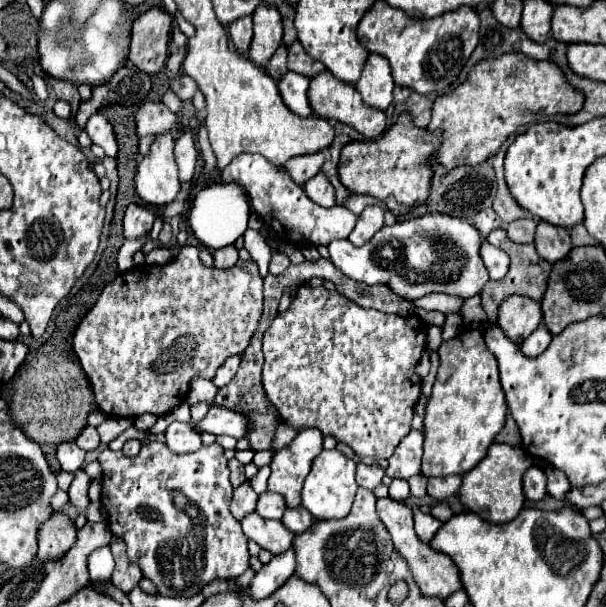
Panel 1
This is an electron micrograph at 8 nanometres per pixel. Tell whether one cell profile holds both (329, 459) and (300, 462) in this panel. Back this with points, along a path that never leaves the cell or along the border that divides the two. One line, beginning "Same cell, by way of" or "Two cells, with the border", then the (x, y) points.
Two cells, with the border (301, 505), (301, 491), (304, 480), (310, 473), (314, 458), (321, 454), (323, 449)

